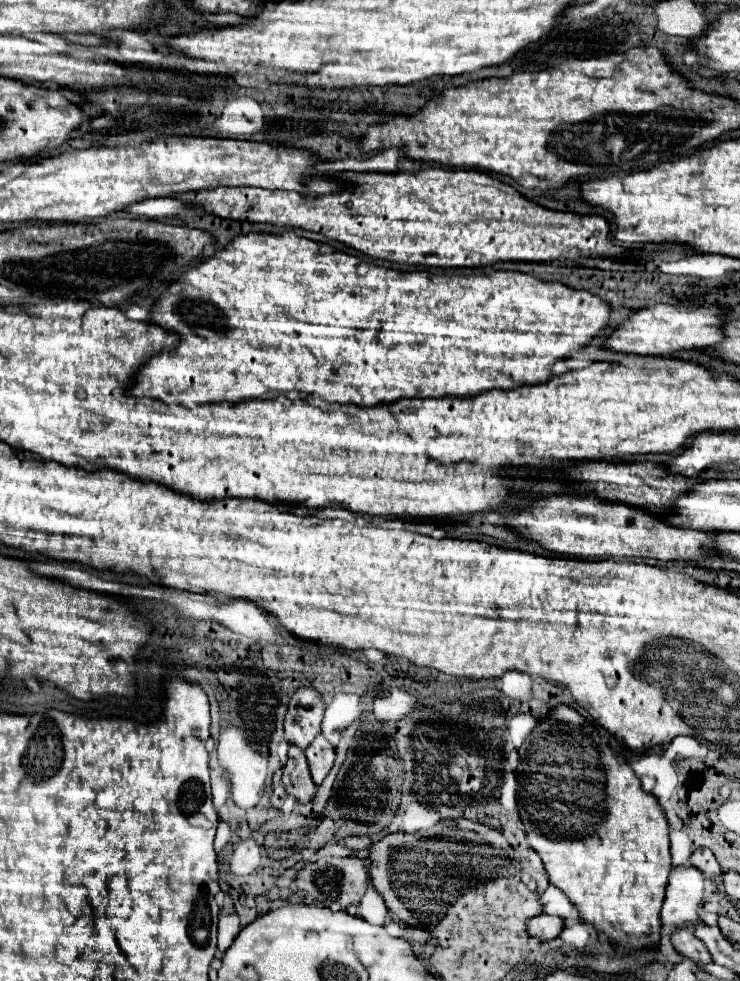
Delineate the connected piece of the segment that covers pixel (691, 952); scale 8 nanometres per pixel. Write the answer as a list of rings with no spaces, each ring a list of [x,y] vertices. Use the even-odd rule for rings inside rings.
[[[677,928],[677,930],[673,930],[673,934],[671,934],[671,944],[673,944],[673,948],[675,948],[681,956],[685,956],[685,958],[689,958],[689,960],[693,960],[693,962],[703,962],[703,964],[711,962],[711,954],[707,952],[705,944],[703,944],[699,938],[695,938],[687,928]]]

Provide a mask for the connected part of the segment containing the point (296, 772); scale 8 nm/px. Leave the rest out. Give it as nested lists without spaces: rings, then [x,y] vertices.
[[[289,746],[289,760],[283,766],[283,786],[299,802],[309,802],[313,798],[313,794],[317,792],[317,786],[313,784],[313,780],[309,776],[307,758],[301,752],[301,748]]]

